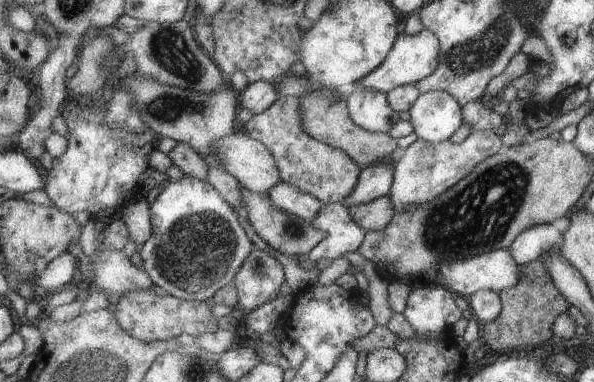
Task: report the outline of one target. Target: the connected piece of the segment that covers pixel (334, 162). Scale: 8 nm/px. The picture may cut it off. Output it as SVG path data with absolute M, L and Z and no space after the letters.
M284 96L265 112L253 115L243 131L262 142L274 154L280 170L280 181L298 188L304 194L326 203L342 203L359 182L362 169L343 150L324 144L304 132L298 96Z

